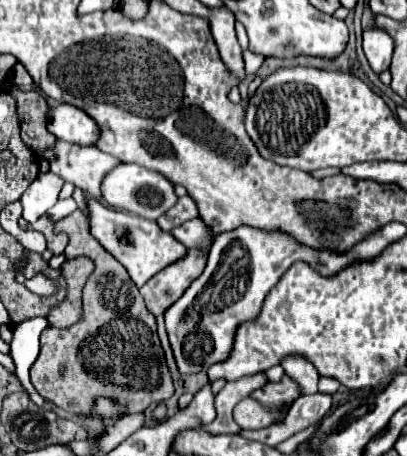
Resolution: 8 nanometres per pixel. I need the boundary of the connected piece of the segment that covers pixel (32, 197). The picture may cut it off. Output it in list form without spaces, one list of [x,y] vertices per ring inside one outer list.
[[[51,172],[46,173],[49,182],[42,182],[40,179],[31,182],[31,186],[25,190],[25,194],[21,196],[21,204],[23,204],[23,218],[33,224],[41,214],[45,214],[49,208],[55,206],[55,202],[59,200],[63,179]]]

